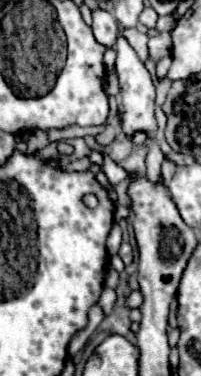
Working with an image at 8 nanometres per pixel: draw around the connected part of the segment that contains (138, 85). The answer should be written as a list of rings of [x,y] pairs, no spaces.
[[[118,37],[116,41],[116,73],[118,73],[118,81],[120,81],[120,93],[122,93],[122,105],[120,105],[120,127],[124,131],[124,135],[128,139],[132,139],[132,135],[136,131],[144,131],[146,135],[152,135],[154,131],[158,131],[156,125],[156,115],[154,115],[154,83],[152,83],[152,75],[146,71],[144,63],[136,57],[136,53],[132,51],[132,47],[126,43],[124,37]]]

